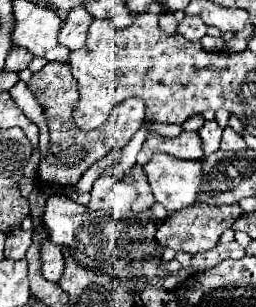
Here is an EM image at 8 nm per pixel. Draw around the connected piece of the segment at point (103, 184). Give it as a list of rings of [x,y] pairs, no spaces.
[[[99,177],[91,189],[91,201],[87,205],[89,211],[105,209],[105,211],[129,211],[131,203],[137,199],[137,189],[131,183]]]

